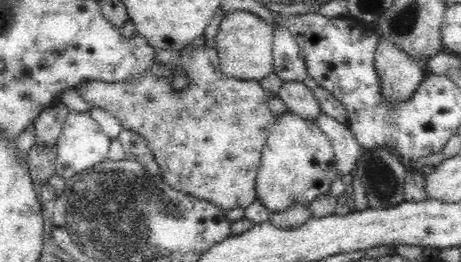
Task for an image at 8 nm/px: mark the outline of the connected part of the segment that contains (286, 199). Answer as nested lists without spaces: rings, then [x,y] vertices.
[[[284,112],[277,116],[276,123],[270,129],[266,144],[262,148],[262,162],[256,180],[256,195],[262,199],[270,212],[288,208],[293,202],[307,205],[321,194],[330,192],[330,184],[338,174],[338,165],[335,159],[332,141],[318,126],[317,120],[303,118],[294,112]]]

